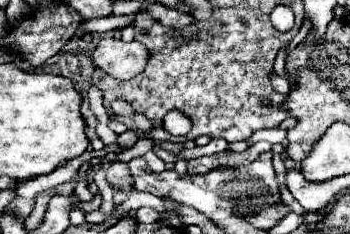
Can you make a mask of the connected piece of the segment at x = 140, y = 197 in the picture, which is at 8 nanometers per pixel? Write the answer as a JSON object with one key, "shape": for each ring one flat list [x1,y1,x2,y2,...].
{"shape":[[133,190,131,198,127,198,123,204,117,204,117,208,125,208,125,210,139,210,143,206,155,208,157,212,163,212,163,200,153,196,153,194,145,194,145,192,137,192]]}

